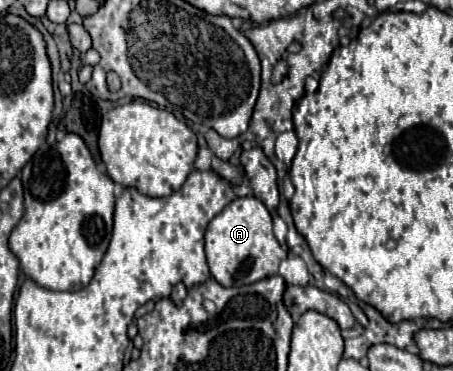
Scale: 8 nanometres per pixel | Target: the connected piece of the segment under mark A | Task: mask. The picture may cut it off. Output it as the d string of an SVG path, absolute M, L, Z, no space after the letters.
M253 195L233 199L211 219L205 231L205 253L211 275L223 287L243 287L277 275L279 263L287 257L287 251L281 249L273 235L273 223L267 207Z

